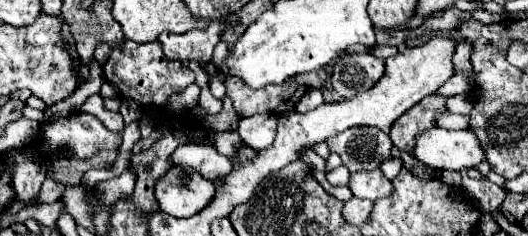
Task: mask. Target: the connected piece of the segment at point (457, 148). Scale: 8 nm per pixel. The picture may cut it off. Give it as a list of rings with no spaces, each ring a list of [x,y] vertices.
[[[434,128],[418,138],[412,152],[422,164],[436,170],[466,170],[486,162],[486,154],[472,130]]]

